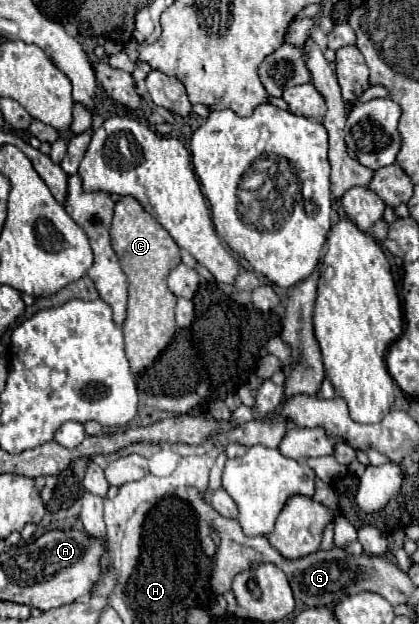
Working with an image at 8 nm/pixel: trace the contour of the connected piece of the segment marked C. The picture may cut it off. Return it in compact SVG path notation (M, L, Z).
M119 197L111 225L111 245L129 279L129 305L123 322L125 353L131 371L138 376L169 345L177 331L175 305L177 297L167 287L169 273L181 263L181 249L161 227L161 223L143 209L135 197Z

